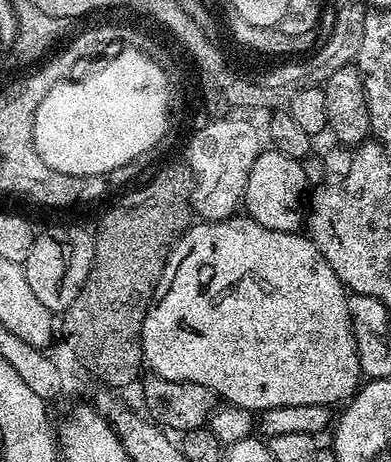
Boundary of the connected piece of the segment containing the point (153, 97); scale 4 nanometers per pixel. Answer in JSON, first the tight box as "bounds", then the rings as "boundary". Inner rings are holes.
{"bounds":[34,54,166,176],"boundary":[[[121,54],[113,64],[107,64],[106,70],[98,73],[98,78],[90,72],[79,82],[68,81],[72,80],[55,81],[35,110],[34,146],[52,169],[81,176],[100,176],[109,166],[128,159],[130,153],[159,137],[166,103],[161,96],[159,73],[144,56]]]}

